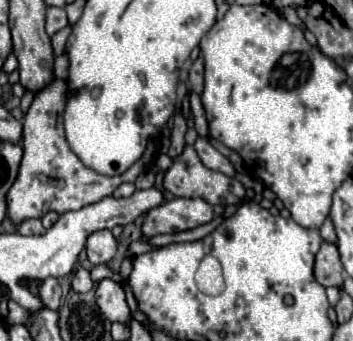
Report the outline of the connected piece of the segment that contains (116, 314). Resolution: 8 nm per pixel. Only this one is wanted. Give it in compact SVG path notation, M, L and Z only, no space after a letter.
M104 278L98 282L96 304L110 322L128 322L130 320L130 310L124 298L124 290L114 280Z

